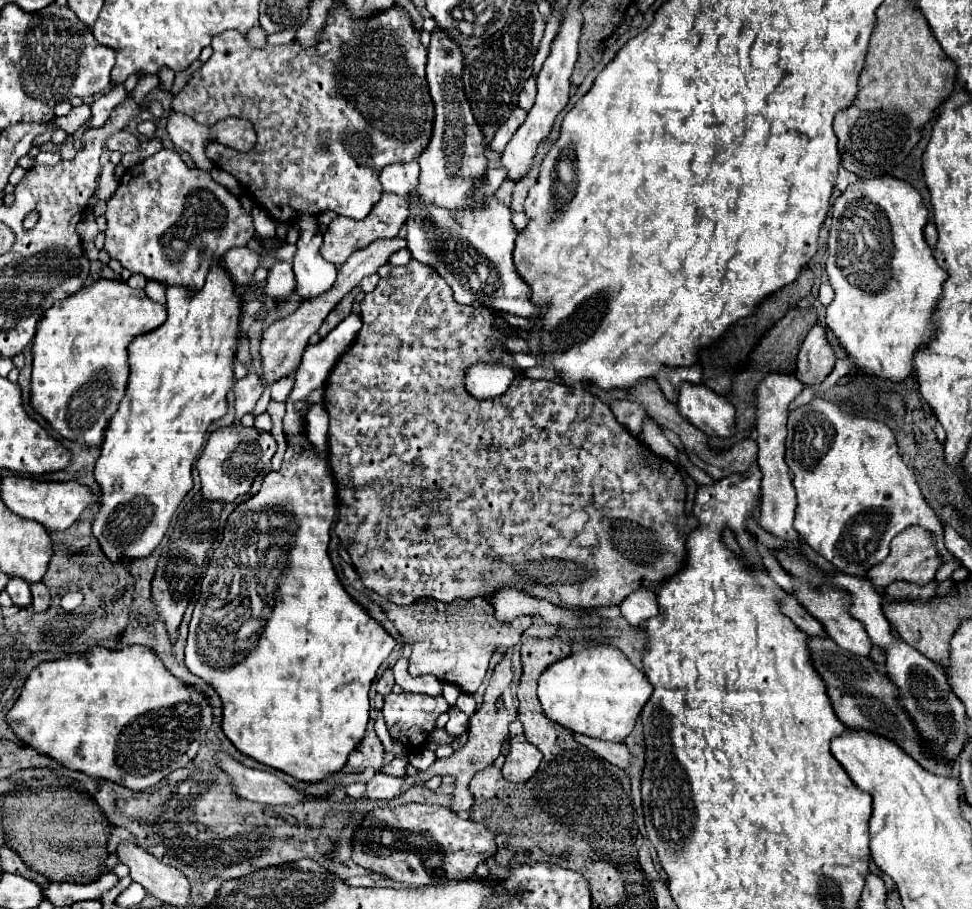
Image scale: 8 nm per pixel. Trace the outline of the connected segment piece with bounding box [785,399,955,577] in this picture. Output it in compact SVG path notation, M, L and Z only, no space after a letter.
M813 399L789 415L787 429L785 463L793 473L793 485L797 491L793 527L815 553L825 557L837 569L861 577L863 571L881 563L889 555L889 543L895 535L911 525L921 525L935 535L939 557L943 557L945 563L955 561L943 545L943 533L939 533L939 529L943 529L941 521L923 499L913 471L899 455L895 433L885 423L865 417L851 417L825 399Z

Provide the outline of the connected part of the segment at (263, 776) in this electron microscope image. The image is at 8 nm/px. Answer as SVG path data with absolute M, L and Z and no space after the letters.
M225 751L215 753L215 763L221 767L229 779L233 789L237 789L237 795L243 799L255 801L255 803L265 803L265 805L281 805L281 803L301 803L307 801L307 797L281 779L277 775L259 771L259 769L249 769L229 757Z

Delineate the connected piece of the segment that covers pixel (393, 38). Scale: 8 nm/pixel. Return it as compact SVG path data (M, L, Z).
M345 5L337 7L335 13L329 13L327 19L327 27L321 33L321 41L311 47L311 49L303 49L297 41L291 41L289 45L283 47L271 47L271 49L255 49L247 43L247 37L241 35L239 31L223 31L221 35L213 37L213 55L207 63L203 63L203 67L193 75L193 79L185 85L185 89L173 97L171 103L171 111L175 113L185 113L189 115L193 121L201 123L201 125L215 125L217 121L225 119L225 117L245 117L255 125L257 131L257 145L249 151L249 153L239 153L233 151L231 147L223 147L219 143L213 143L207 147L207 157L223 171L231 173L241 187L249 193L249 197L269 213L269 217L273 217L275 221L281 223L293 223L299 215L303 213L311 213L311 215L319 215L323 211L335 211L337 215L345 215L351 219L365 219L369 215L369 211L373 209L373 205L379 201L381 197L381 183L379 183L379 171L385 165L391 163L407 163L407 161L415 161L421 151L427 147L429 137L431 137L431 127L433 127L433 101L429 97L429 87L427 87L427 79L425 79L425 63L427 63L427 51L419 41L419 33L413 29L413 23L407 15L405 9L399 7L391 7L383 13L377 13L365 21L353 21L349 17L349 11Z

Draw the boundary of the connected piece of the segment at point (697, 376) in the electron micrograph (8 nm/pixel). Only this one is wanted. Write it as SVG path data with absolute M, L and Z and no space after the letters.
M699 365L677 367L677 369L663 367L657 381L659 381L659 387L663 391L663 397L669 403L677 403L677 395L679 395L679 389L683 383L693 383L693 385L701 383L701 367Z

